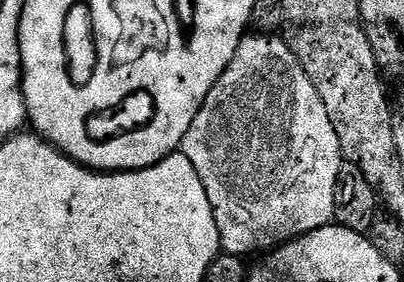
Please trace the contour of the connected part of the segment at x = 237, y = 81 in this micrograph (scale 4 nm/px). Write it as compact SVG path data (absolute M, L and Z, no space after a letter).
M244 37L233 60L227 65L225 72L209 92L209 96L205 96L205 104L197 112L189 132L185 132L181 152L185 156L189 156L189 164L193 164L193 168L197 168L197 176L201 176L201 184L205 184L205 192L209 196L209 204L213 208L213 216L217 220L219 244L226 253L259 256L285 245L286 242L291 242L294 238L313 232L317 228L332 225L335 217L335 189L339 179L339 169L345 165L345 159L339 147L337 132L333 132L333 120L329 120L329 112L325 112L325 104L321 100L321 96L317 96L317 88L313 88L309 76L305 76L305 68L301 68L299 57L292 52L291 47L282 37Z

